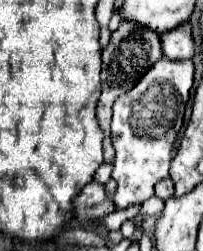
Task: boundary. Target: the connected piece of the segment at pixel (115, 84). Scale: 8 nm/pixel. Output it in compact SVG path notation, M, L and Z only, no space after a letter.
M121 24L113 34L111 40L107 44L107 48L101 50L101 58L103 58L103 72L101 72L101 80L103 80L103 94L99 98L97 104L97 120L103 128L105 137L103 140L104 162L109 164L115 158L115 150L111 146L111 138L109 135L109 122L111 122L111 106L115 102L117 96L125 94L127 90L131 90L137 80L141 78L141 74L151 68L157 60L161 60L161 44L159 44L159 36L157 32L149 32L147 28L133 28L133 24Z

